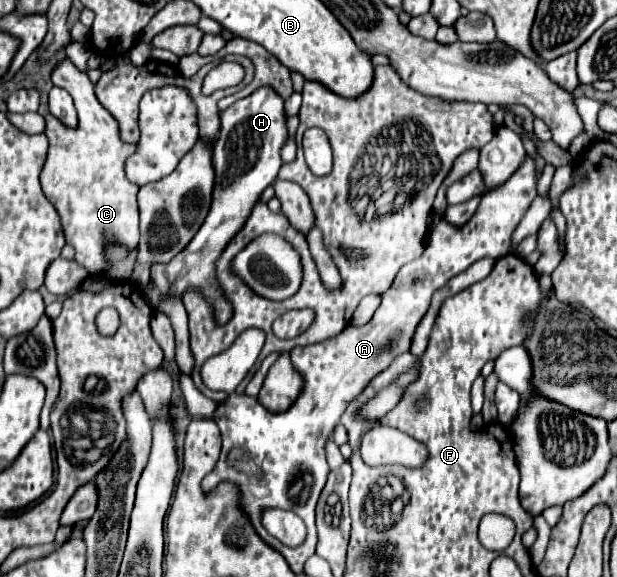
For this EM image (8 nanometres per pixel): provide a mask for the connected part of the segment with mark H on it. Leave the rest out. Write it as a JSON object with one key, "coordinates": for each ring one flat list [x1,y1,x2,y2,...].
{"coordinates":[[260,88,252,96,234,102,228,110,220,110,220,132,212,150,212,166,216,170,216,182,212,190,212,206,188,246,178,253,169,264,152,266,152,290,146,292,146,300,152,308,166,298,182,298,186,290,196,290,212,306,212,316,216,324,226,324,232,318,232,304,228,302,224,288,216,278,216,260,220,258,224,246,240,232,240,226,252,214,252,206,260,202,262,192,276,182,278,170,282,166,280,148,284,146,286,116,284,100,270,88]]}

